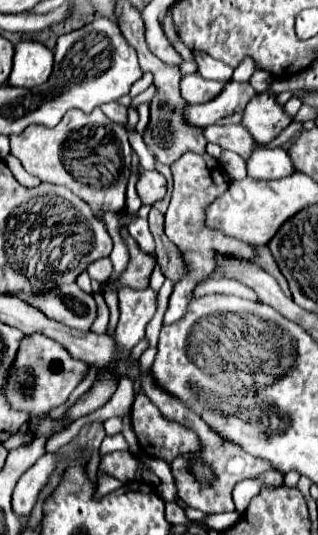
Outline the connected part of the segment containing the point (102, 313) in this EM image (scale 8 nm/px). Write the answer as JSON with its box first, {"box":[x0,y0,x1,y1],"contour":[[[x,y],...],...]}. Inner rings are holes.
{"box":[91,292,109,334],"contour":[[[95,292],[93,298],[97,302],[97,318],[95,318],[95,324],[91,326],[91,330],[97,332],[97,334],[103,334],[105,328],[107,328],[107,322],[109,322],[109,306],[105,304],[101,292]]]}

